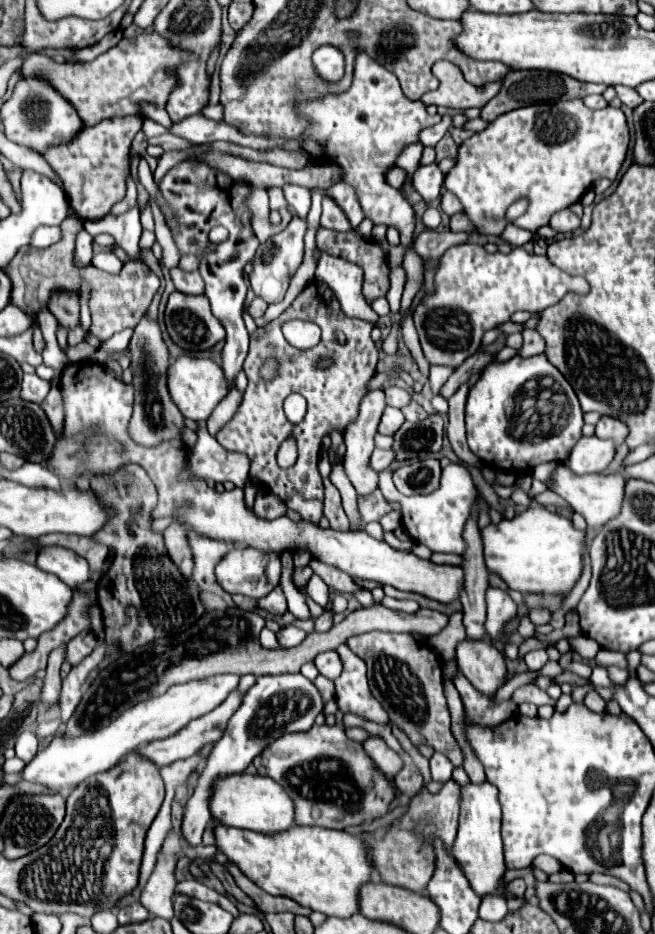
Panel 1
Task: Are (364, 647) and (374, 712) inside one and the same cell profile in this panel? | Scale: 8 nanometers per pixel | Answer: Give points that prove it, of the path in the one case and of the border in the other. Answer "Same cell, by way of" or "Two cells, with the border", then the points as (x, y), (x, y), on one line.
Two cells, with the border (346, 643), (348, 648), (366, 663), (370, 692), (382, 704), (384, 710), (388, 712), (389, 723)

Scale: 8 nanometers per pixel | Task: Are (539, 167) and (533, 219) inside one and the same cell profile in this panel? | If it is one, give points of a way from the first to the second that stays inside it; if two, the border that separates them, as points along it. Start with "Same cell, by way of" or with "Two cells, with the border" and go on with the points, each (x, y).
Same cell, by way of (556, 189)

